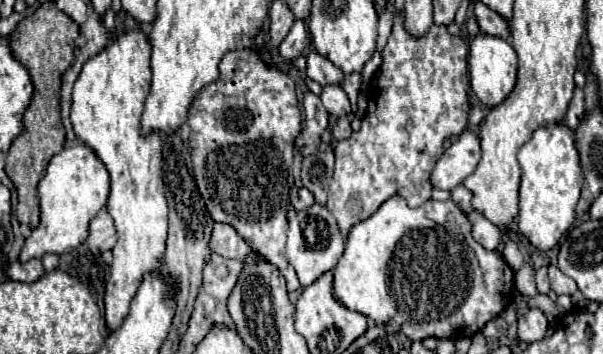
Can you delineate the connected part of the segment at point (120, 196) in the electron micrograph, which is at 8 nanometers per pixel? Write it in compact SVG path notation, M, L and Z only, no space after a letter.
M130 30L120 36L116 36L108 46L104 46L96 56L92 56L76 84L74 84L74 94L72 94L72 112L70 120L74 126L76 136L88 144L96 156L106 164L110 172L110 198L108 198L108 212L114 218L116 232L118 232L118 242L112 248L114 260L112 260L112 274L105 286L104 295L104 316L106 324L110 330L118 328L122 320L126 318L130 310L130 300L136 296L136 290L142 282L144 272L160 272L162 270L162 256L164 256L164 240L166 240L166 228L168 228L168 204L166 204L166 194L164 194L164 182L162 182L162 140L158 132L142 134L142 110L144 110L144 100L150 90L150 38L142 30Z

